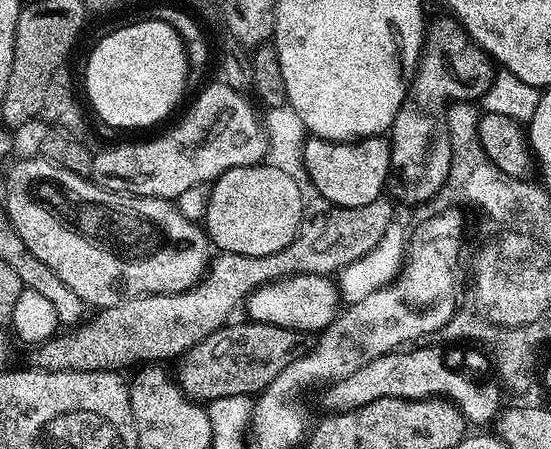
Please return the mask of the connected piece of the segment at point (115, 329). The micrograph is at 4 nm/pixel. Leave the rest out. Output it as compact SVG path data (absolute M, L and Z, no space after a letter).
M387 199L366 202L366 206L357 208L332 206L327 209L329 212L313 220L312 217L306 218L290 246L274 250L274 254L247 256L220 252L213 255L195 288L158 296L137 296L113 308L105 308L94 320L89 319L73 329L71 335L61 333L44 341L33 351L33 365L39 371L48 372L103 372L124 370L120 368L128 368L131 364L138 366L143 362L175 361L198 342L225 327L230 320L228 315L239 304L241 307L256 288L274 280L283 280L286 276L336 274L347 264L370 254L370 250L382 242L382 234L386 234L388 227L394 223L394 204Z

